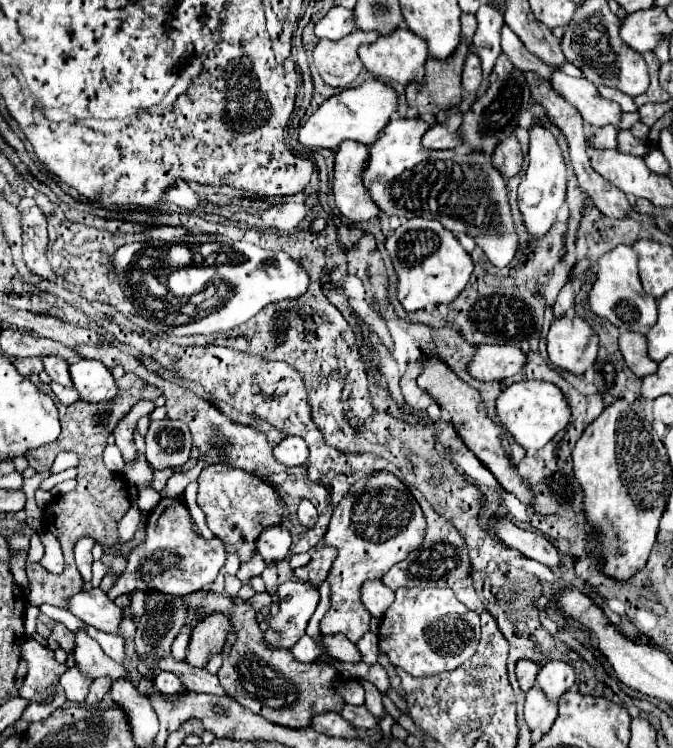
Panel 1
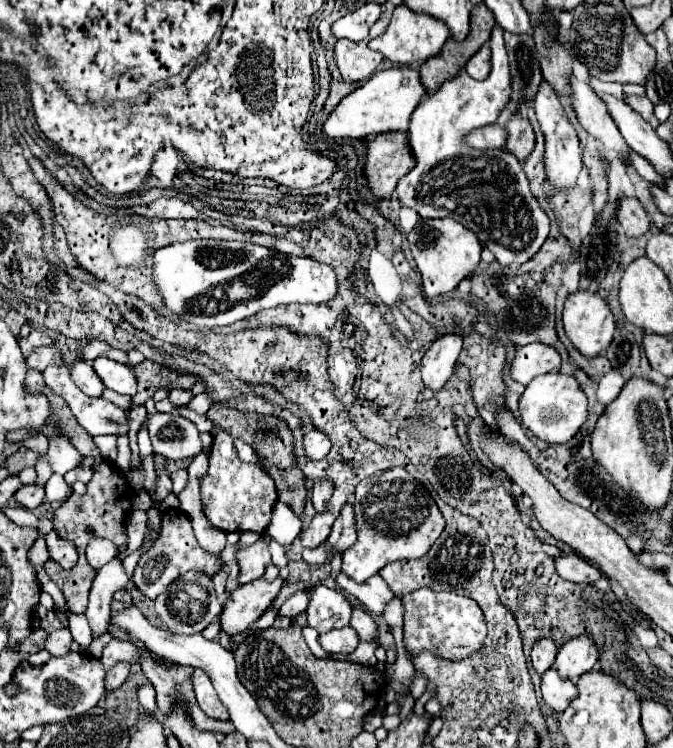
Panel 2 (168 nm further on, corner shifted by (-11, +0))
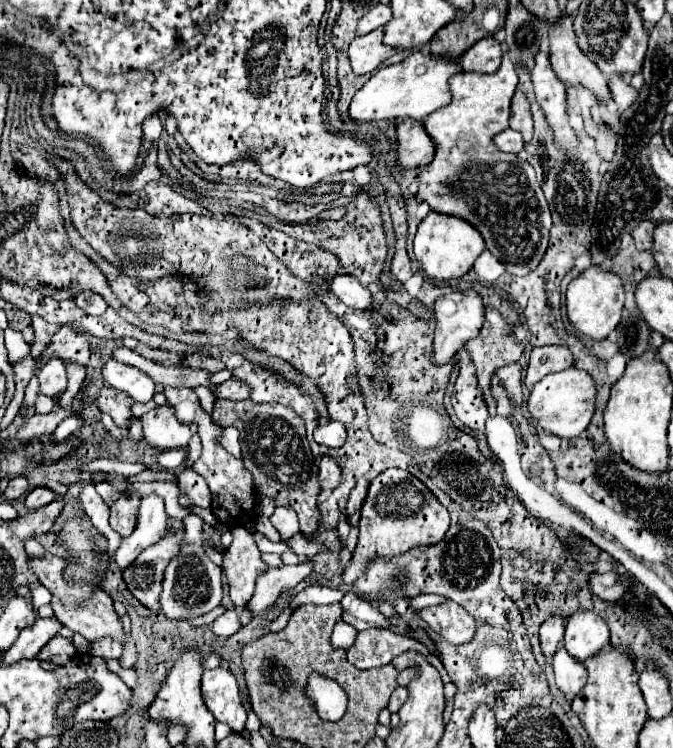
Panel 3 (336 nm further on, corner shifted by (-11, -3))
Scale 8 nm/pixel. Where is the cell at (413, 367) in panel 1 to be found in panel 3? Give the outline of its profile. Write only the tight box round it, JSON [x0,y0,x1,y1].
[433,290,485,366]

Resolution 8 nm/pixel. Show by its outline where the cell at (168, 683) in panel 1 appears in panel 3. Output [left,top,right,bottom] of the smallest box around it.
[203,668,247,732]

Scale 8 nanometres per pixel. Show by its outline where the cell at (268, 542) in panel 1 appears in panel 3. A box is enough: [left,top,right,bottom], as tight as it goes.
[271,508,301,538]

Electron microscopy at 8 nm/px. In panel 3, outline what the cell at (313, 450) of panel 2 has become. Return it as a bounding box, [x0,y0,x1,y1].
[313,422,347,448]

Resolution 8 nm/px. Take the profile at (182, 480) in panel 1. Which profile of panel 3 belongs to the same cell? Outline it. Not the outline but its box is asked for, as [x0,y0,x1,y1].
[177,470,211,508]

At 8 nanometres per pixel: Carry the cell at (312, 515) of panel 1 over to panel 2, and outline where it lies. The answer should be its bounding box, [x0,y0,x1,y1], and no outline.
[311,481,333,511]

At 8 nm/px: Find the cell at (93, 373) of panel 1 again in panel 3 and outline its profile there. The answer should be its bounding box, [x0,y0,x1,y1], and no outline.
[103,360,155,402]

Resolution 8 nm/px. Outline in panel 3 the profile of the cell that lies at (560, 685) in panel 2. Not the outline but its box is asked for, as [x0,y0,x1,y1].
[553,646,587,702]

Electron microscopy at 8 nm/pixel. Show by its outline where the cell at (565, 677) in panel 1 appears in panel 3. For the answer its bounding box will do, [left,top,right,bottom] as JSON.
[563,612,609,662]

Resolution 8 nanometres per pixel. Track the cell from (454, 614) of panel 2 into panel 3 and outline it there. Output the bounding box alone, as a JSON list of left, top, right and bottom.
[417,600,475,646]

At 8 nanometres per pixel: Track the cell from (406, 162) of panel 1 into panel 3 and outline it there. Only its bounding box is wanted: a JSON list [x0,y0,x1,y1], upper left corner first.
[415,54,551,276]

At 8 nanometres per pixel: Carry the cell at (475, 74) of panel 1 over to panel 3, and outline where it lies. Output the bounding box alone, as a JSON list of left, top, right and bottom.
[459,38,501,74]

